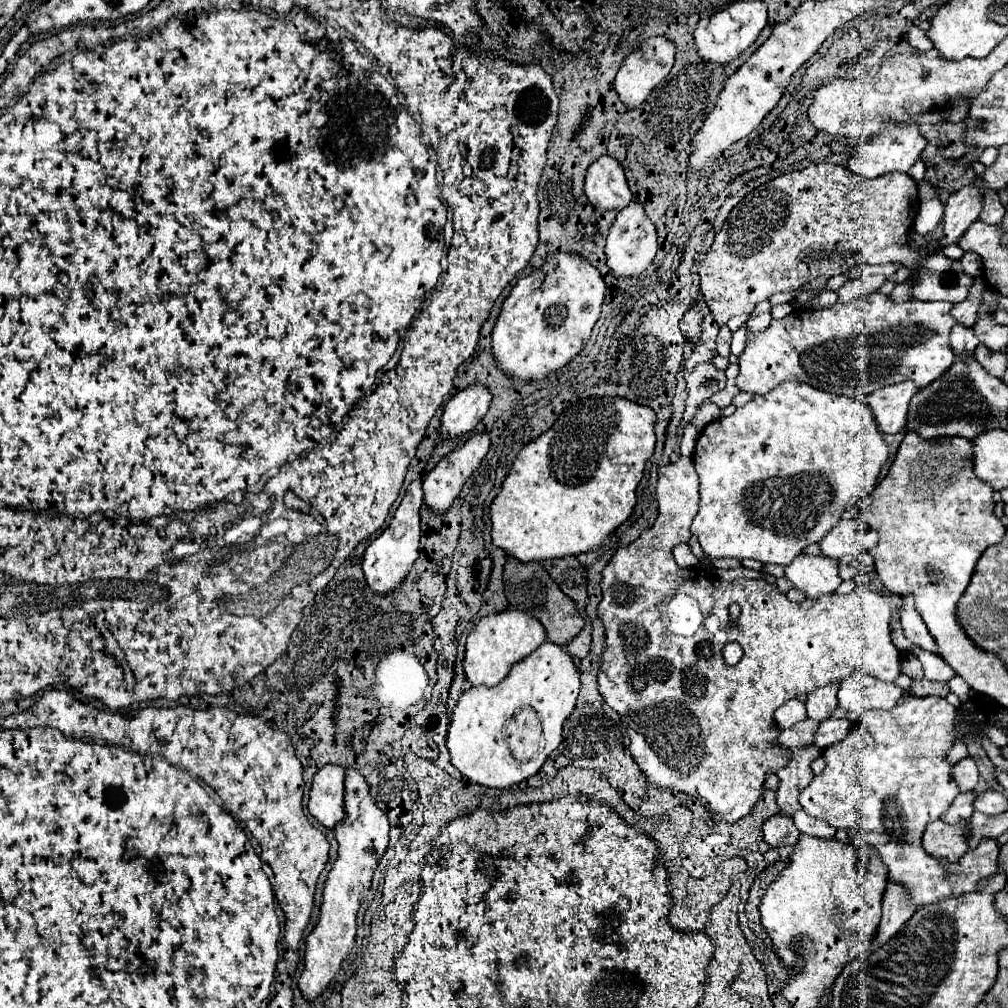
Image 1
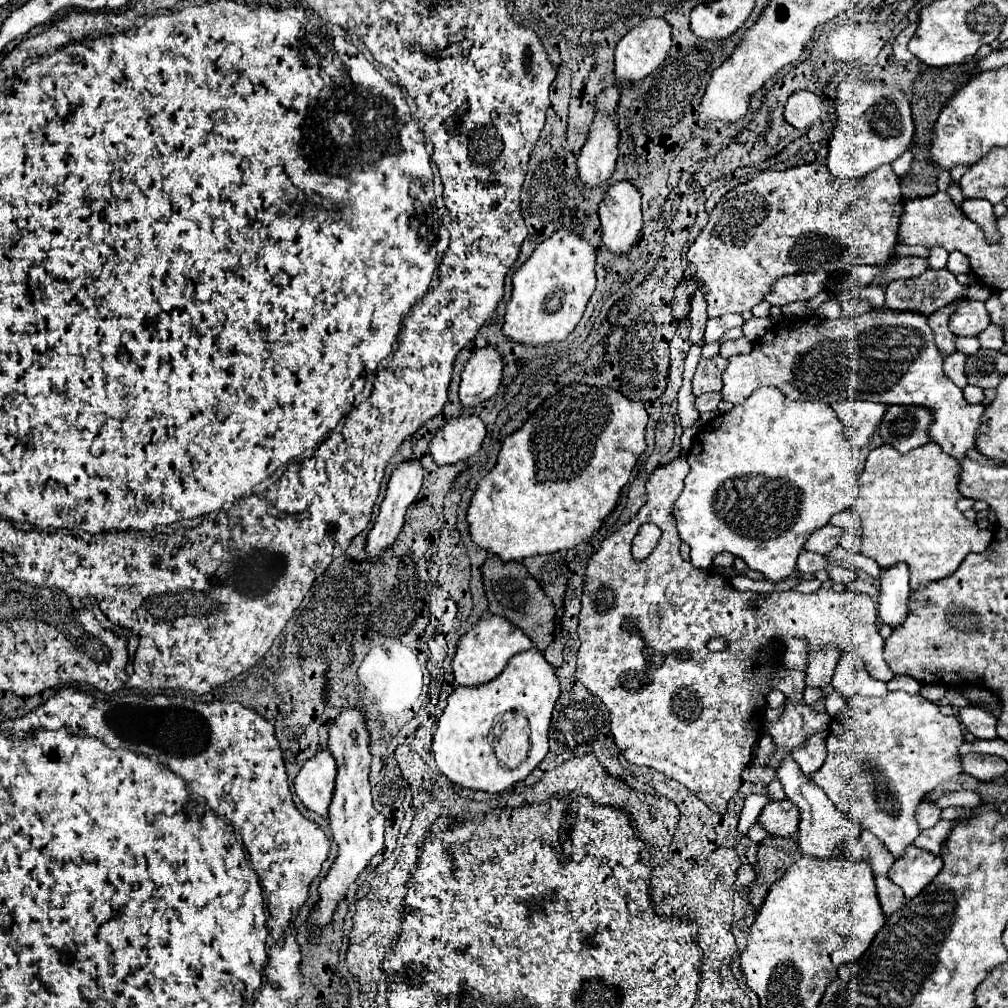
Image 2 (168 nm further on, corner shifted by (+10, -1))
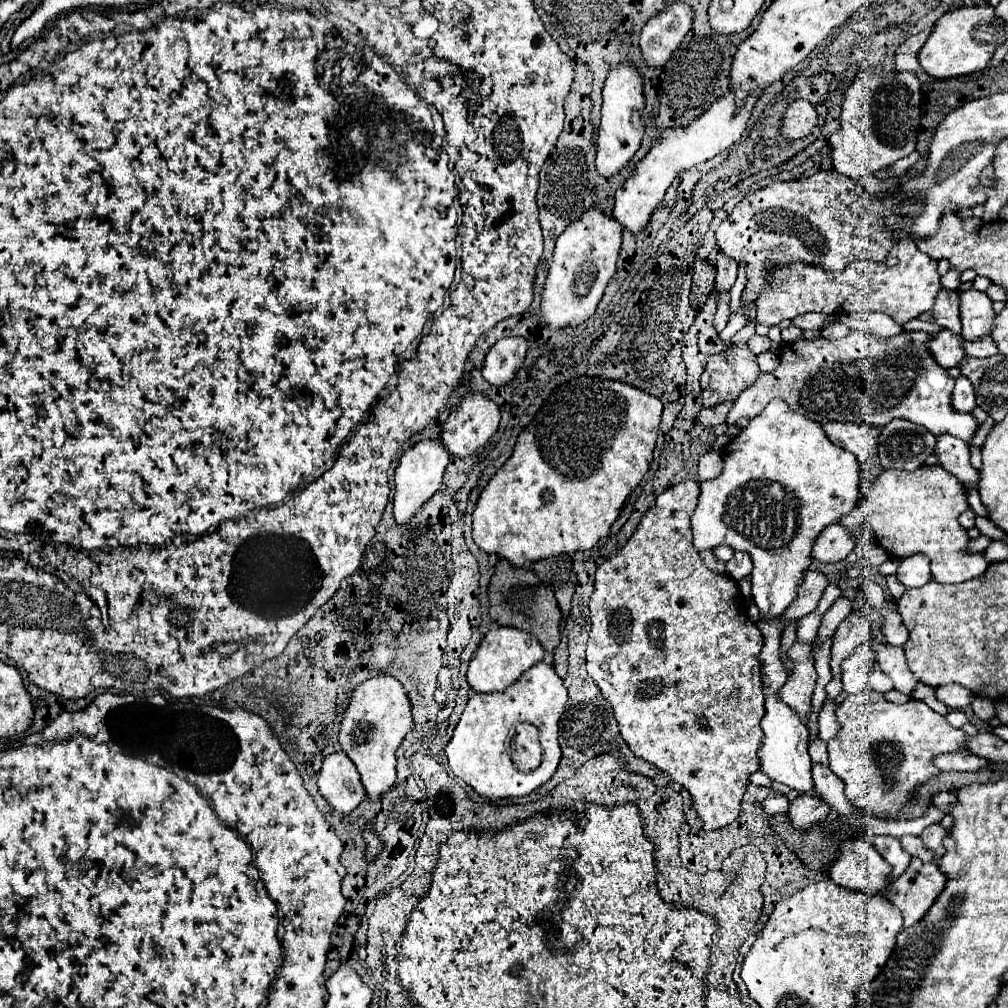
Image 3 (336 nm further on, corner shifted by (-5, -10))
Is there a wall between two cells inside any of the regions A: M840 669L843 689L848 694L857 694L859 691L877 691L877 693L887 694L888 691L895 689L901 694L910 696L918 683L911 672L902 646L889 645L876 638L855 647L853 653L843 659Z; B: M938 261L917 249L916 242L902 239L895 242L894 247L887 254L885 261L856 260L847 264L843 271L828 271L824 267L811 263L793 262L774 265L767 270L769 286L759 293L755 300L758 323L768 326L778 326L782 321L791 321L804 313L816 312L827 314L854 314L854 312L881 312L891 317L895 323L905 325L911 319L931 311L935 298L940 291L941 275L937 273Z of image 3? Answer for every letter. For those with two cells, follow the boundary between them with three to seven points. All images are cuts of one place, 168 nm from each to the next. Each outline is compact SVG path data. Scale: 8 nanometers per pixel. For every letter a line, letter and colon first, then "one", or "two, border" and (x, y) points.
A: two, border (871, 641), (869, 643), (874, 648), (878, 665), (891, 679), (894, 688)
B: one

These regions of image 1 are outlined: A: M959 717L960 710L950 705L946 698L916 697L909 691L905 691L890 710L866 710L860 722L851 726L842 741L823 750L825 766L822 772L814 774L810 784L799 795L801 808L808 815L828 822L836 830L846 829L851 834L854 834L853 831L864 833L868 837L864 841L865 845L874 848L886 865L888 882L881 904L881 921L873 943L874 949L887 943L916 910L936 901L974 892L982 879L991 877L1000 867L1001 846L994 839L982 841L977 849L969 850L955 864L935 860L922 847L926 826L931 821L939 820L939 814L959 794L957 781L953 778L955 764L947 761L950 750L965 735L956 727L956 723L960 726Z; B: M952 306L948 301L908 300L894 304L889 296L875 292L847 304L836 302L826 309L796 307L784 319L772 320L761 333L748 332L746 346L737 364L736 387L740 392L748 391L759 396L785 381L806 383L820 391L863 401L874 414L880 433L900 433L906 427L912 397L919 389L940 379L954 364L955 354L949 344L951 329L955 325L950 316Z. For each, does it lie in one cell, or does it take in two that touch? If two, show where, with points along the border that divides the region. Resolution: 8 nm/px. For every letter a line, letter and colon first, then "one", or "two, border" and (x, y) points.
A: two, border (888, 880), (903, 884), (909, 890), (911, 900), (917, 909)
B: two, border (918, 389), (909, 380), (903, 380), (877, 388), (870, 392), (863, 400)

